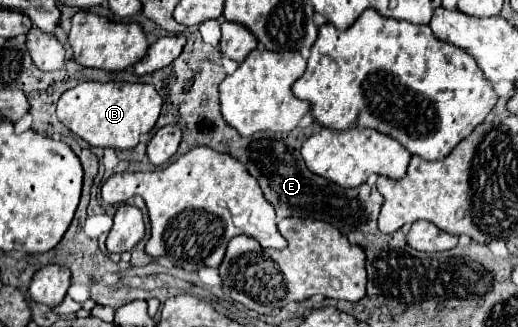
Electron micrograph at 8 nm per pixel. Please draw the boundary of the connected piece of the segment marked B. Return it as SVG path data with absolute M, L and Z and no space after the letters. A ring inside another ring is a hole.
M78 83L76 87L62 93L56 105L56 115L60 123L90 143L92 147L112 147L112 149L132 149L138 145L140 135L148 133L160 115L162 97L152 85L146 83Z

